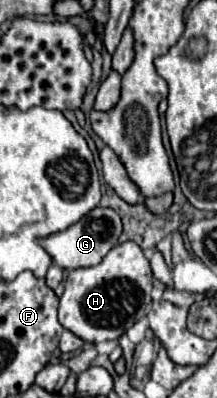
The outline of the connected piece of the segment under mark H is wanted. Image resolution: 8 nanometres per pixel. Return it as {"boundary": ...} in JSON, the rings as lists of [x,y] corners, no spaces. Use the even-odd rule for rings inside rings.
{"boundary":[[[123,242],[109,250],[101,264],[71,270],[59,304],[59,322],[87,344],[119,340],[151,306],[151,268],[135,242]]]}

